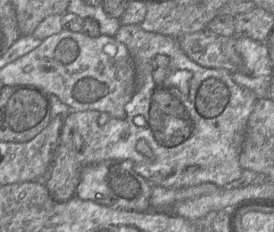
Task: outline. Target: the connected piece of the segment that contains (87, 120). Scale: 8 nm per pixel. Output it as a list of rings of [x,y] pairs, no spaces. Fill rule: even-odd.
[[[138,24],[121,25],[115,39],[129,50],[135,65],[135,92],[125,105],[125,118],[120,119],[97,110],[72,111],[64,118],[64,124],[48,171],[45,185],[57,202],[66,202],[76,192],[83,167],[105,160],[128,160],[136,173],[151,185],[181,188],[213,183],[225,187],[240,178],[242,167],[239,156],[245,139],[246,125],[258,100],[255,93],[237,84],[232,72],[223,68],[206,68],[191,60],[180,48],[177,39],[159,33],[148,32]],[[145,139],[153,152],[153,160],[139,153],[136,142]]]

